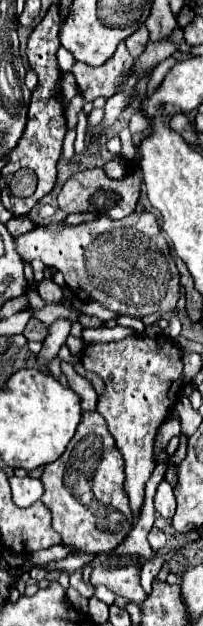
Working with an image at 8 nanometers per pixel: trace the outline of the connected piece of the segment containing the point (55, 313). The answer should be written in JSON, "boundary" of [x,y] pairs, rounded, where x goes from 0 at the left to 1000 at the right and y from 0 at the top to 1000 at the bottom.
{"boundary":[[[222,487],[212,494],[153,494],[143,490],[143,497],[163,500],[163,506],[202,510],[222,519],[251,519],[261,513],[281,513],[300,506],[350,510],[350,513],[379,513],[379,500],[369,497],[340,497],[340,494],[300,490],[300,487]]]}

